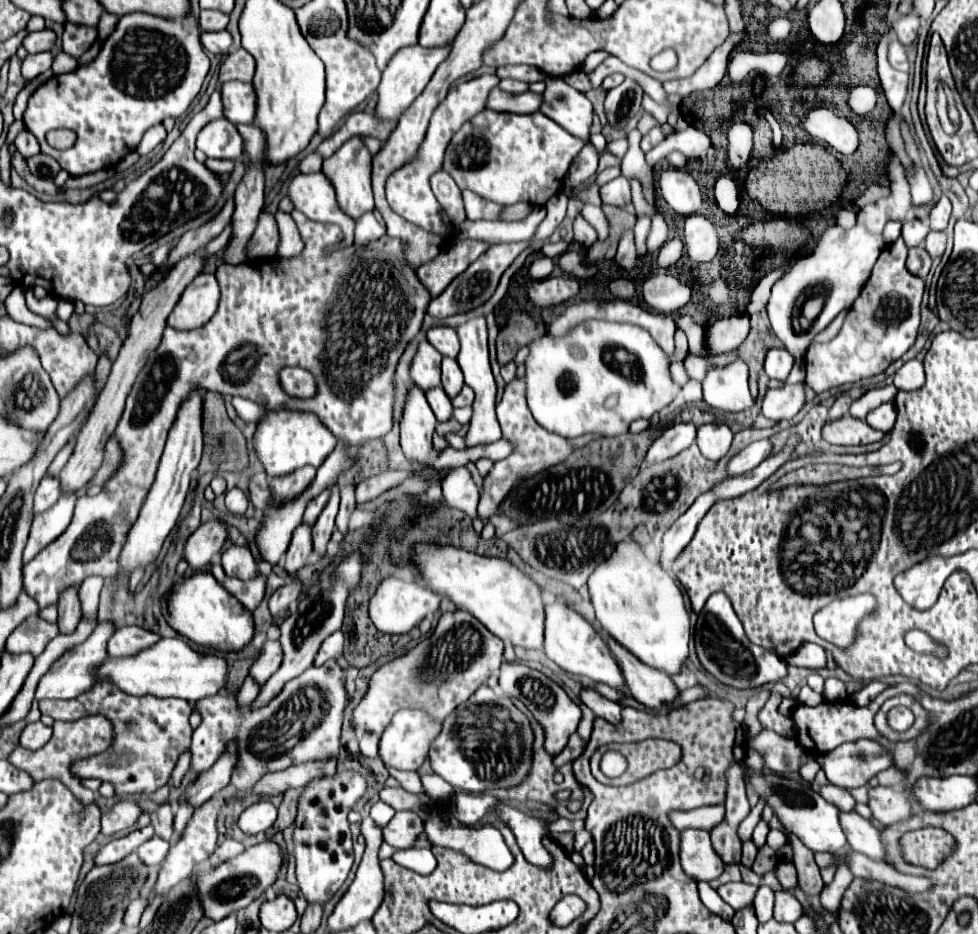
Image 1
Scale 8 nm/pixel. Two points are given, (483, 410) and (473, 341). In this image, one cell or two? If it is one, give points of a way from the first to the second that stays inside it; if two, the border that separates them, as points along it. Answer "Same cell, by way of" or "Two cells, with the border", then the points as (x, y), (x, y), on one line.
Same cell, by way of (483, 376)

